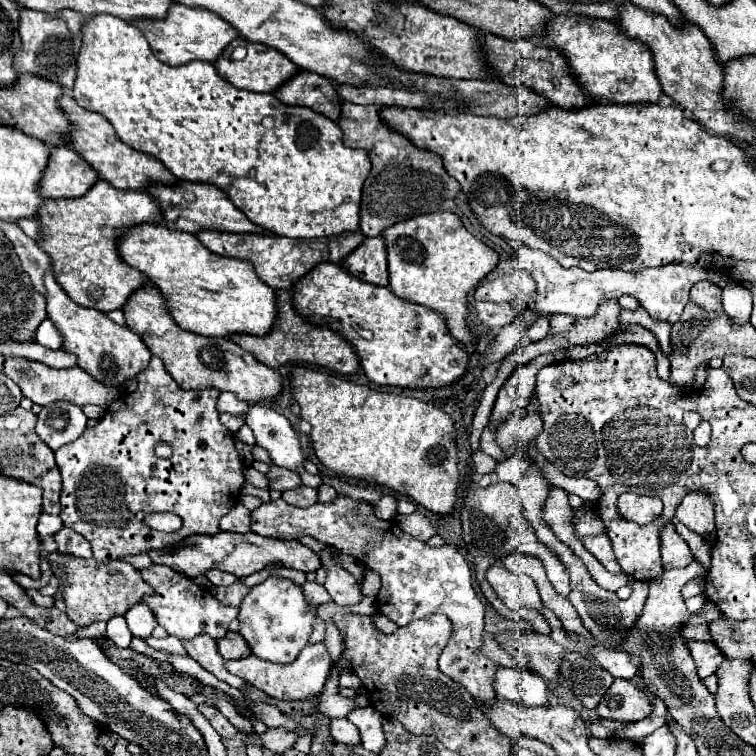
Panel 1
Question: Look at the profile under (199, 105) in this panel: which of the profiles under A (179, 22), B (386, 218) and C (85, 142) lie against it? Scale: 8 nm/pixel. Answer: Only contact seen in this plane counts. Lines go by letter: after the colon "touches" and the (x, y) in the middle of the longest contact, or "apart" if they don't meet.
A: touches (162, 60)
B: touches (366, 176)
C: touches (120, 138)

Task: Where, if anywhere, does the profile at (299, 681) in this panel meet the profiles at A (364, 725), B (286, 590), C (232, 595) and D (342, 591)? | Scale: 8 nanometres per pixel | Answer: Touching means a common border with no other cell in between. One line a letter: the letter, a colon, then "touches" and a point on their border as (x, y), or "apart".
A: apart
B: touches (279, 662)
C: apart
D: apart

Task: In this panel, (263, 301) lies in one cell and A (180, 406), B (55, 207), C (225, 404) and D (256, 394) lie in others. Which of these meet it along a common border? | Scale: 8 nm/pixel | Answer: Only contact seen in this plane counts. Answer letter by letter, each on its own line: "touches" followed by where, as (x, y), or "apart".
A: apart
B: touches (125, 260)
C: apart
D: touches (177, 322)

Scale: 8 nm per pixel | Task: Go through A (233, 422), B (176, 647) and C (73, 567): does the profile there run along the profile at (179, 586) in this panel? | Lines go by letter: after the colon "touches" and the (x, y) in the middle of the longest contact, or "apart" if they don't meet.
A: apart
B: touches (175, 636)
C: touches (147, 584)

